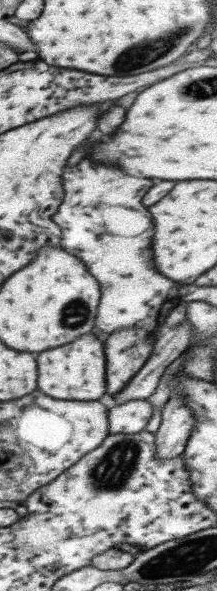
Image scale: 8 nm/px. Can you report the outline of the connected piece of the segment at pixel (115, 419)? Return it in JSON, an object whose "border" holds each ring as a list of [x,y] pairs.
{"border":[[[132,400],[124,406],[108,408],[108,432],[110,434],[138,434],[146,428],[152,416],[152,404],[146,400]]]}

